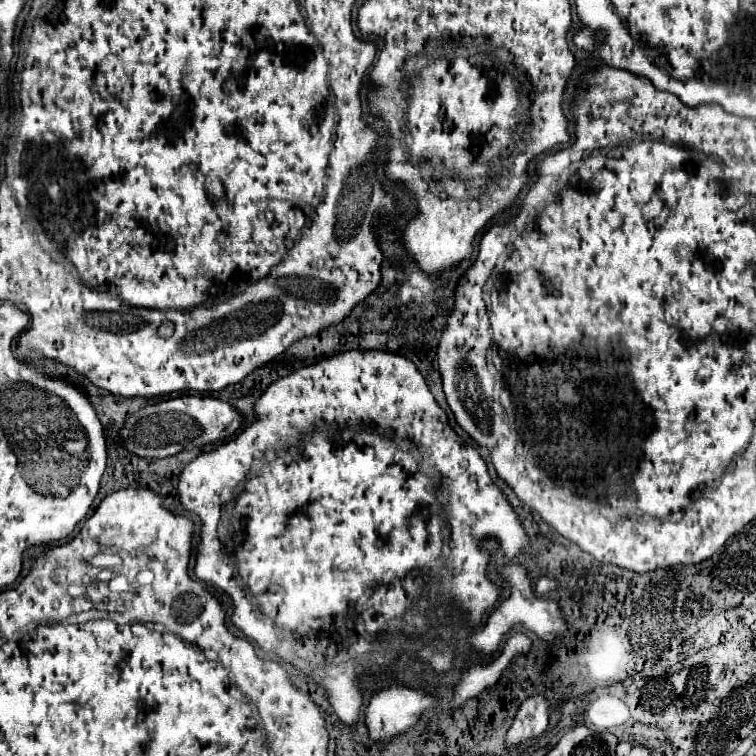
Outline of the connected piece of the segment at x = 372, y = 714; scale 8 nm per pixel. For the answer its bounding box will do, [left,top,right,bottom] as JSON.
[365,686,435,742]

